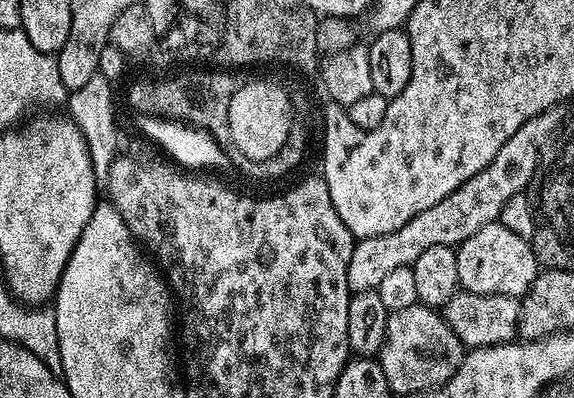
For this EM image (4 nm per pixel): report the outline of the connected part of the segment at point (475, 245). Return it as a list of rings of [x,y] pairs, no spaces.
[[[493,222],[485,229],[477,229],[473,237],[460,243],[457,248],[457,273],[459,286],[464,291],[478,295],[513,295],[522,297],[533,285],[541,268],[535,259],[535,251],[528,240],[505,229],[505,225]]]

